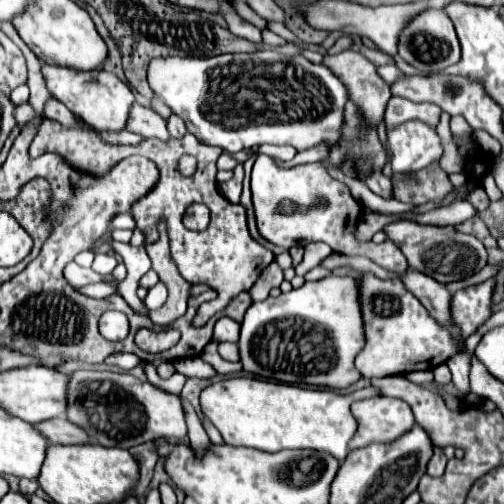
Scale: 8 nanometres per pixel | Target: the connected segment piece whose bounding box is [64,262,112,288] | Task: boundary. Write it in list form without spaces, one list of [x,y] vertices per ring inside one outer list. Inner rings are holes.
[[[70,262],[70,264],[64,268],[64,278],[68,278],[68,282],[70,282],[74,288],[80,288],[80,286],[86,286],[86,284],[92,284],[92,282],[100,282],[100,280],[112,282],[112,276],[100,276],[100,274],[96,274],[92,268],[82,268],[82,266],[78,266],[76,262]]]

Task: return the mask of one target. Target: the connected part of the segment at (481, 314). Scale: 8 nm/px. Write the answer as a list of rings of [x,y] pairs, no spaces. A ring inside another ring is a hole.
[[[486,280],[478,286],[470,286],[452,296],[452,320],[462,328],[468,338],[486,318],[490,318],[494,280]]]

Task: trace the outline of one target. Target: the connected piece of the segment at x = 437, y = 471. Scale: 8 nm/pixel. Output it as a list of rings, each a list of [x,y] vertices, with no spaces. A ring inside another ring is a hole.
[[[438,446],[432,460],[428,462],[428,474],[430,476],[442,476],[444,468],[446,468],[446,456],[444,456],[444,450]]]

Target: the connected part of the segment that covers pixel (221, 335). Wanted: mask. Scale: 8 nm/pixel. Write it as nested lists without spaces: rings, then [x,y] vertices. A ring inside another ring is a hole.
[[[220,318],[216,322],[213,331],[213,340],[217,342],[236,342],[240,334],[240,324],[234,322],[232,318]]]

